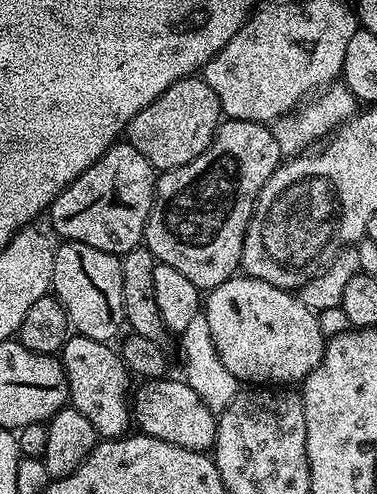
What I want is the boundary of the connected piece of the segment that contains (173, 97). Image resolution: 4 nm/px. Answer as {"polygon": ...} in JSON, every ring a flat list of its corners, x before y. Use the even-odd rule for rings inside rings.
{"polygon":[[199,75,182,77,129,122,125,137,130,145,141,151,141,155,145,155,145,159,149,159,156,171,176,169,197,159,197,155,211,146,222,117,223,109,213,87]]}

